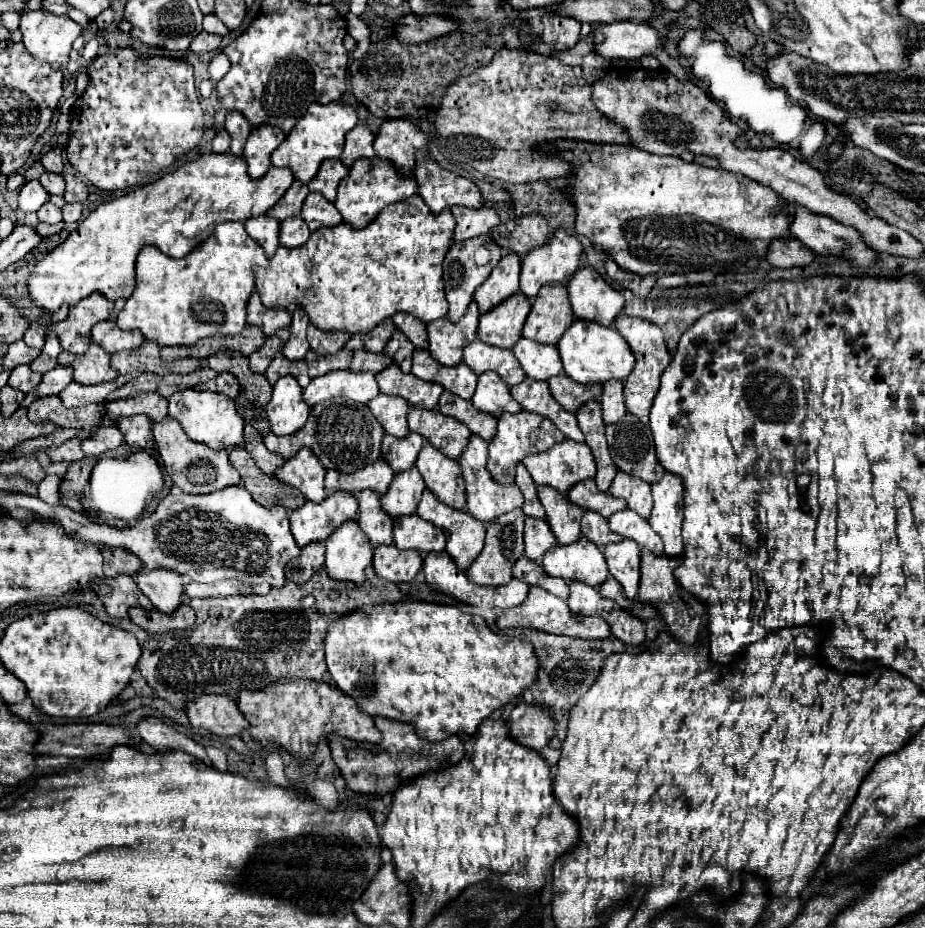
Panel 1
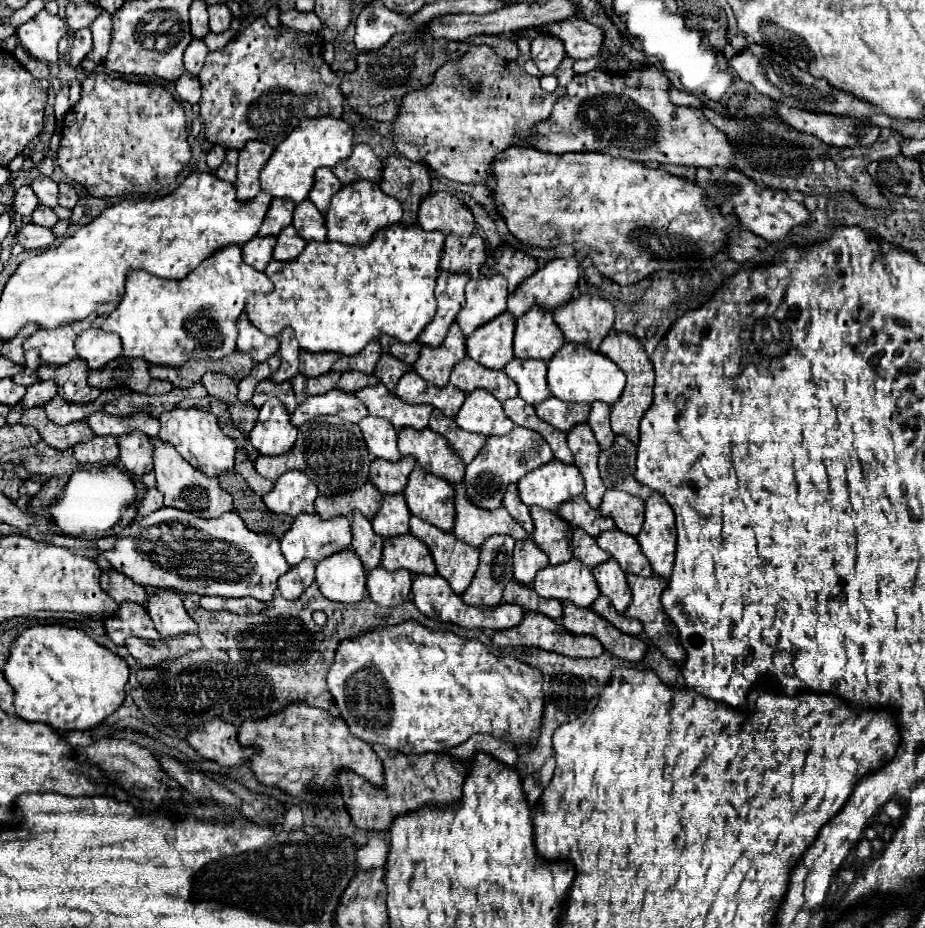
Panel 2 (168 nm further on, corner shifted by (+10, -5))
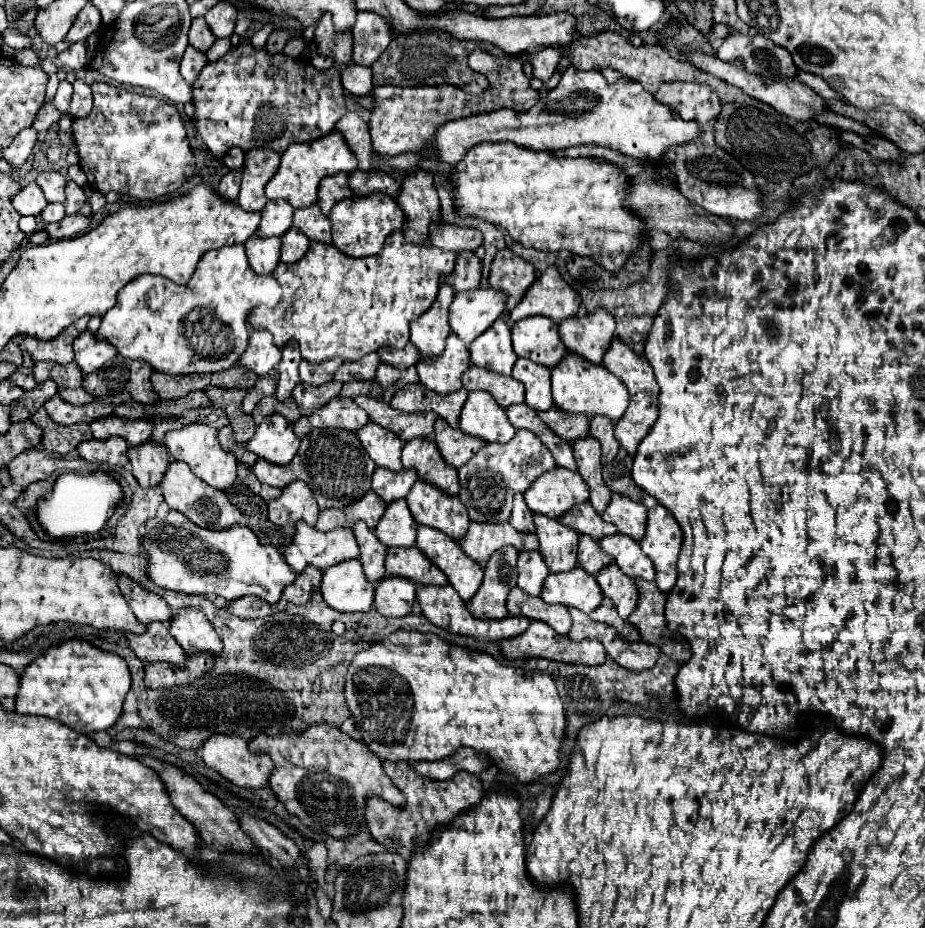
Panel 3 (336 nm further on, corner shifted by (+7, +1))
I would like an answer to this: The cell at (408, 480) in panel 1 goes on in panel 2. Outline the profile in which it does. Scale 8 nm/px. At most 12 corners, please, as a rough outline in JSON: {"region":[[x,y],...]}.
{"region":[[404,495],[384,497],[372,527],[384,539],[408,533]]}

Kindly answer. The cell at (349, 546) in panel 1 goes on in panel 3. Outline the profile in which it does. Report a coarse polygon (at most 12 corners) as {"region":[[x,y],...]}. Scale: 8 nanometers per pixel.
{"region":[[359,559],[321,579],[323,599],[343,613],[369,611],[375,587]]}

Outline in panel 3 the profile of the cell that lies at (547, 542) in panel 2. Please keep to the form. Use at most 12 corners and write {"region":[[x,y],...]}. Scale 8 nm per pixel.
{"region":[[535,513],[539,553],[551,573],[577,565],[579,533]]}

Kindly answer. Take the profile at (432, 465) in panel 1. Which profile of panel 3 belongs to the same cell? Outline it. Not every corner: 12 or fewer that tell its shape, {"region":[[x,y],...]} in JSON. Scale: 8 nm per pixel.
{"region":[[417,479],[407,505],[417,523],[461,539],[469,515],[459,497]]}

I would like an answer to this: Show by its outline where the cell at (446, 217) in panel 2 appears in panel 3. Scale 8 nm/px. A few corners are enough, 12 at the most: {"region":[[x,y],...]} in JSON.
{"region":[[431,223],[429,243],[459,253],[475,251],[483,235],[475,227]]}

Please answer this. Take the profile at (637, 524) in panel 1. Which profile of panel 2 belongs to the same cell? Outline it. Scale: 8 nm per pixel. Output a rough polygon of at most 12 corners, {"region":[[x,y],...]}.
{"region":[[618,529],[602,533],[600,549],[624,573],[654,575],[638,541]]}

